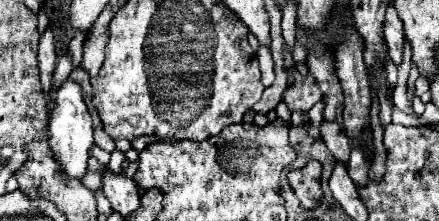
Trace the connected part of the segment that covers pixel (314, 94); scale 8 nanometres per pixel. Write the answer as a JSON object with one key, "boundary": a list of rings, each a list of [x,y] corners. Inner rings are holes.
{"boundary":[[[286,52],[286,66],[290,66],[294,70],[292,76],[296,80],[294,86],[290,86],[286,90],[288,108],[290,110],[298,110],[298,112],[308,112],[316,102],[322,100],[322,92],[320,92],[320,88],[318,88],[318,84],[316,84],[316,80],[312,76],[304,78],[302,74],[298,74],[298,70],[294,68],[294,60],[292,60],[290,52]],[[300,80],[304,80],[306,86],[300,86]]]}

